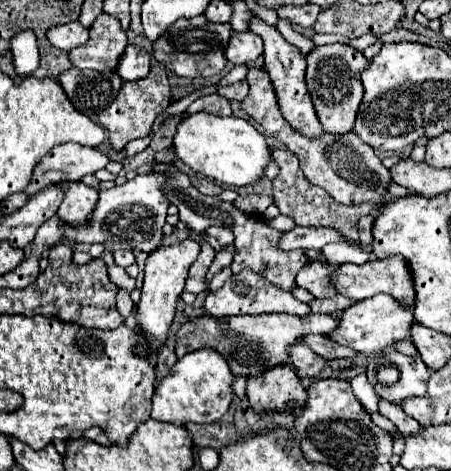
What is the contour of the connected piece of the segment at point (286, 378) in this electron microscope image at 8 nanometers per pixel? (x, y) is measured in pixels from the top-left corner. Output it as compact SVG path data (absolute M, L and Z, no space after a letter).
M276 365L262 375L248 377L246 397L258 413L266 411L294 411L304 407L306 389L290 365Z

